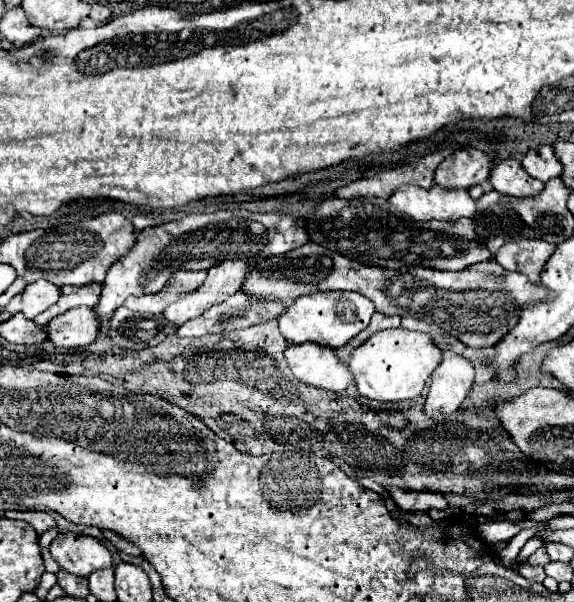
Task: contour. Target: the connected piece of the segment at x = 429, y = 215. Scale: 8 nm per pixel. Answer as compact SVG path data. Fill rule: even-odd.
M402 185L400 189L394 191L394 195L390 197L390 203L404 215L408 215L412 221L458 221L462 217L474 217L476 215L476 203L474 199L468 197L466 189L440 189L438 185L430 187L430 189L422 189L416 185Z

